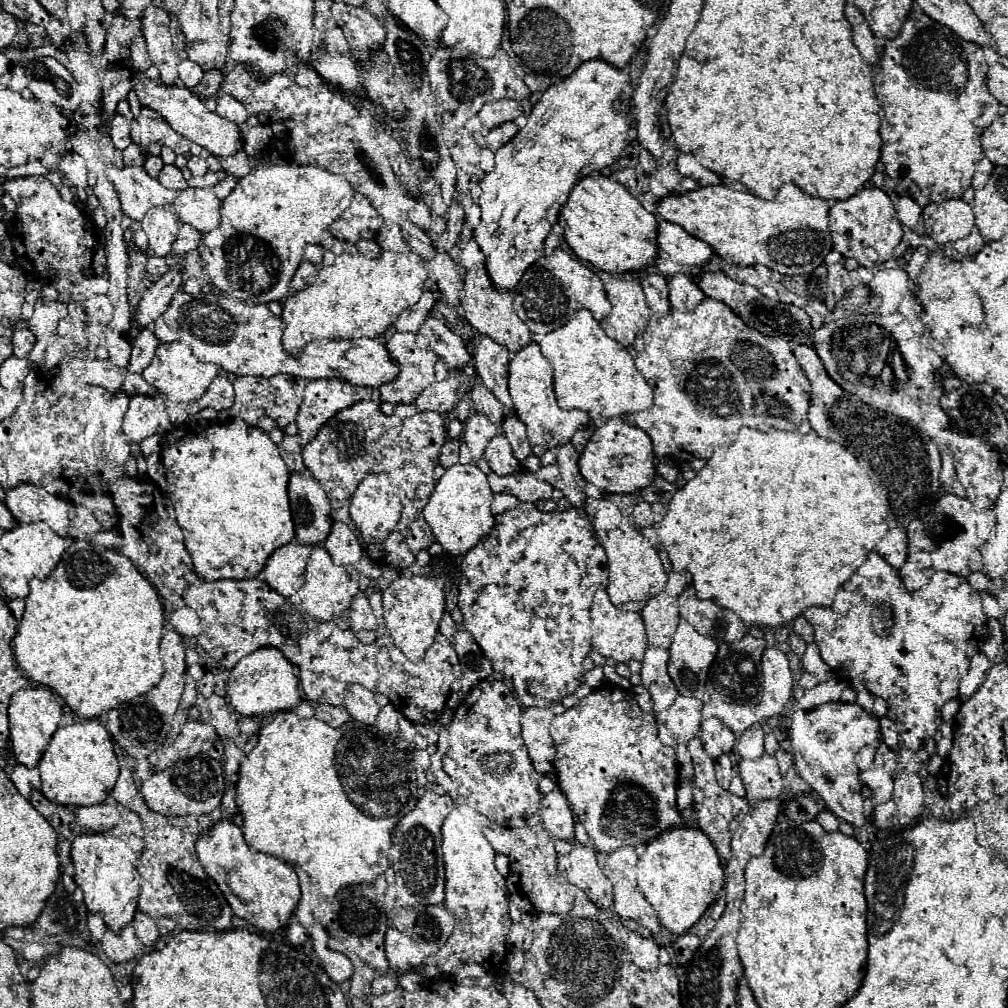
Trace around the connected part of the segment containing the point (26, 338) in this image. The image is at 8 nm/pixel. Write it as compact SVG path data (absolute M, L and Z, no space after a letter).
M20 329L20 331L12 331L12 345L14 345L14 355L16 357L28 357L30 349L34 345L36 337L30 333L30 329Z

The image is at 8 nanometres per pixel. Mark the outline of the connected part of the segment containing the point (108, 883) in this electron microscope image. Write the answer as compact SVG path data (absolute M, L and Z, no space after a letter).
M78 835L72 843L72 859L76 865L76 881L86 895L86 905L92 913L104 917L106 925L120 933L128 925L138 909L140 885L138 885L138 855L130 851L124 839L112 835Z

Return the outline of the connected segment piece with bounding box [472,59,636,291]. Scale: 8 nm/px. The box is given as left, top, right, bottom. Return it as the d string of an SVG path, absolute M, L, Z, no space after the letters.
M590 59L580 63L572 73L564 79L552 83L532 107L528 119L518 129L516 137L502 145L496 151L496 167L488 171L480 181L480 197L478 205L482 211L480 223L474 227L474 241L480 247L482 255L486 257L486 273L494 287L506 291L512 287L522 271L540 259L542 243L554 227L554 215L564 201L564 195L576 183L576 179L590 175L610 163L626 147L626 133L630 127L630 113L632 113L632 93L634 83L628 73L618 69L616 65L604 59Z

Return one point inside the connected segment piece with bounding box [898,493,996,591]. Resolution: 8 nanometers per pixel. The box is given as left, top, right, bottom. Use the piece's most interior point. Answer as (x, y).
(941, 542)

